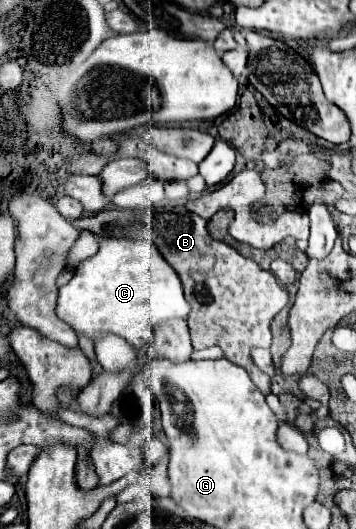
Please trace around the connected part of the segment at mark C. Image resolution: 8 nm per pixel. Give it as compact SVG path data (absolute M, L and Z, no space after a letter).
M99 238L99 250L95 256L85 258L77 268L73 278L59 288L57 300L57 316L65 320L75 332L83 332L89 338L97 338L99 334L111 332L125 338L137 350L147 346L153 340L153 328L165 320L173 318L187 318L189 304L183 296L183 286L179 274L167 260L161 256L153 240L141 238Z

